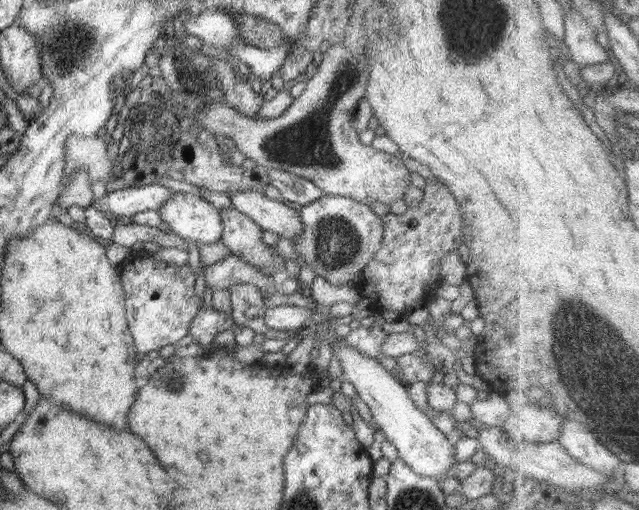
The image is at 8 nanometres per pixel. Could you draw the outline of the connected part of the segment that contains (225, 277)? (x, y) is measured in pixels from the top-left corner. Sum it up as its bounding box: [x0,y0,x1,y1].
[204,255,280,298]

